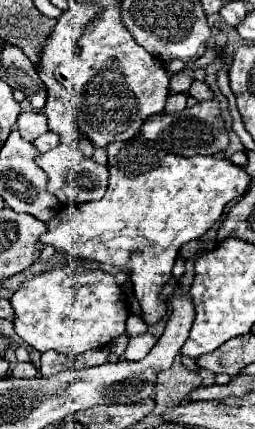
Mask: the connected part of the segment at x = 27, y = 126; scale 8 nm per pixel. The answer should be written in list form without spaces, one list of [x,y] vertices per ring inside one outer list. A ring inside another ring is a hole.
[[[22,112],[18,116],[16,128],[20,132],[20,136],[28,142],[34,142],[38,136],[42,136],[44,132],[48,132],[46,126],[46,116],[44,112]]]

